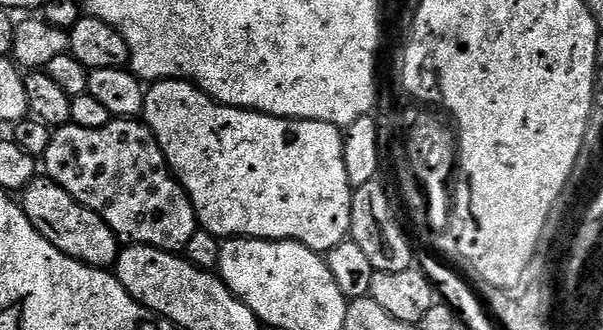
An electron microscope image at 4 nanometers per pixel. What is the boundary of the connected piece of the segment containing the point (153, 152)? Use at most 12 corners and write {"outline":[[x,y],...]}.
{"outline":[[139,119],[57,127],[44,174],[119,243],[200,229]]}

